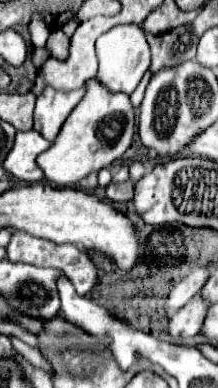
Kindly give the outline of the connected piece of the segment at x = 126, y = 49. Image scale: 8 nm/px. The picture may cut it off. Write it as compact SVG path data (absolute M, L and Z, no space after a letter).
M117 25L97 39L97 59L99 59L97 79L103 85L107 85L107 89L121 91L121 93L133 93L143 73L151 65L151 49L139 25Z

